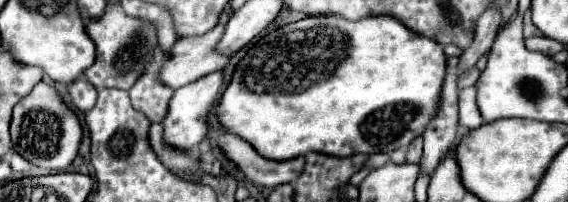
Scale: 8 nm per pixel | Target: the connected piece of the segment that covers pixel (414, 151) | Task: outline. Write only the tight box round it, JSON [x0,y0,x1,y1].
[408,137,422,163]

